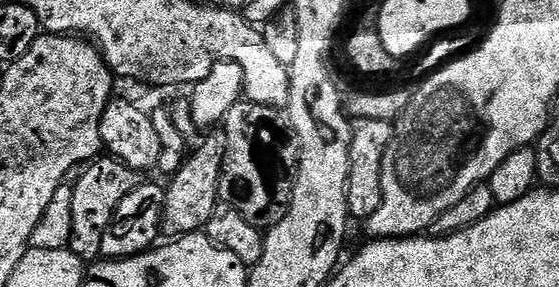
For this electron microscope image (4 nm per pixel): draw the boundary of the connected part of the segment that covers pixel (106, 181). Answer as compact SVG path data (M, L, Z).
M108 155L98 156L92 163L86 164L80 173L81 178L72 182L71 239L68 249L80 261L93 263L101 257L103 231L107 231L107 223L111 223L115 211L119 211L119 203L123 203L131 191L143 184L143 177L138 170L128 169L122 161Z

